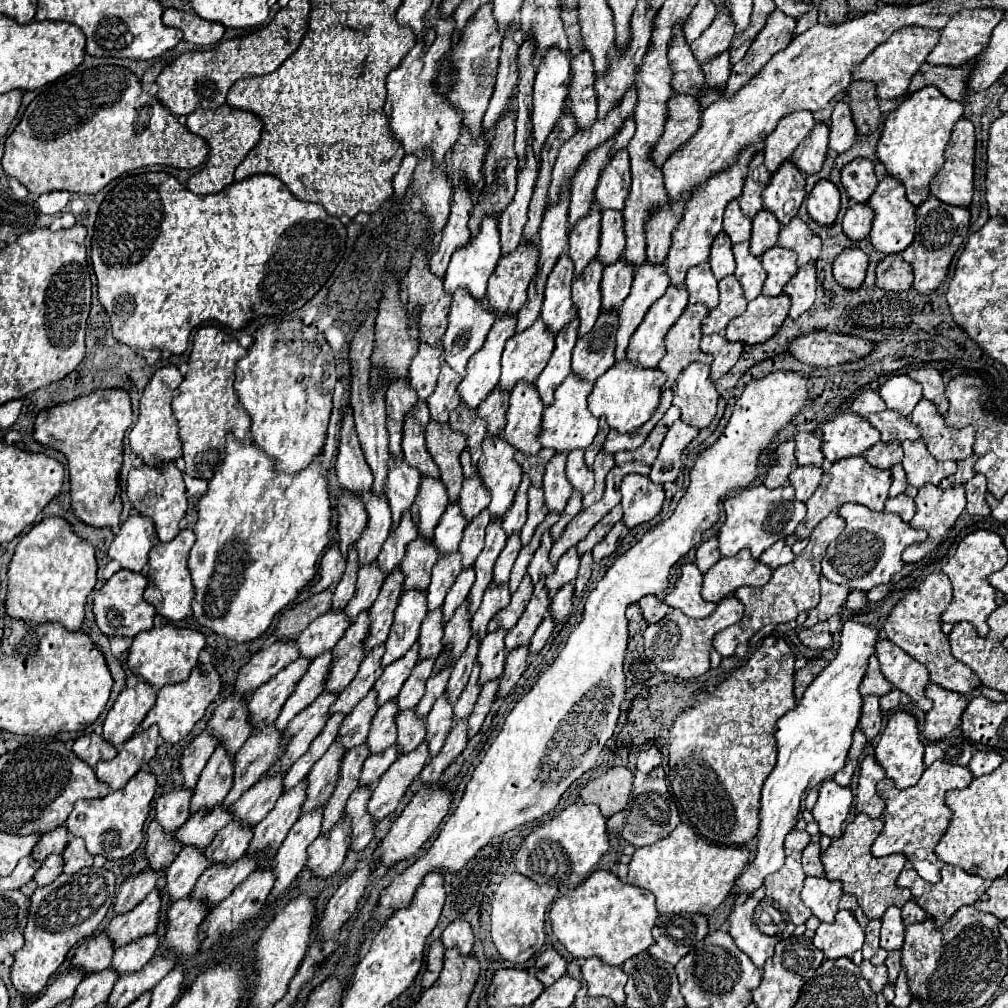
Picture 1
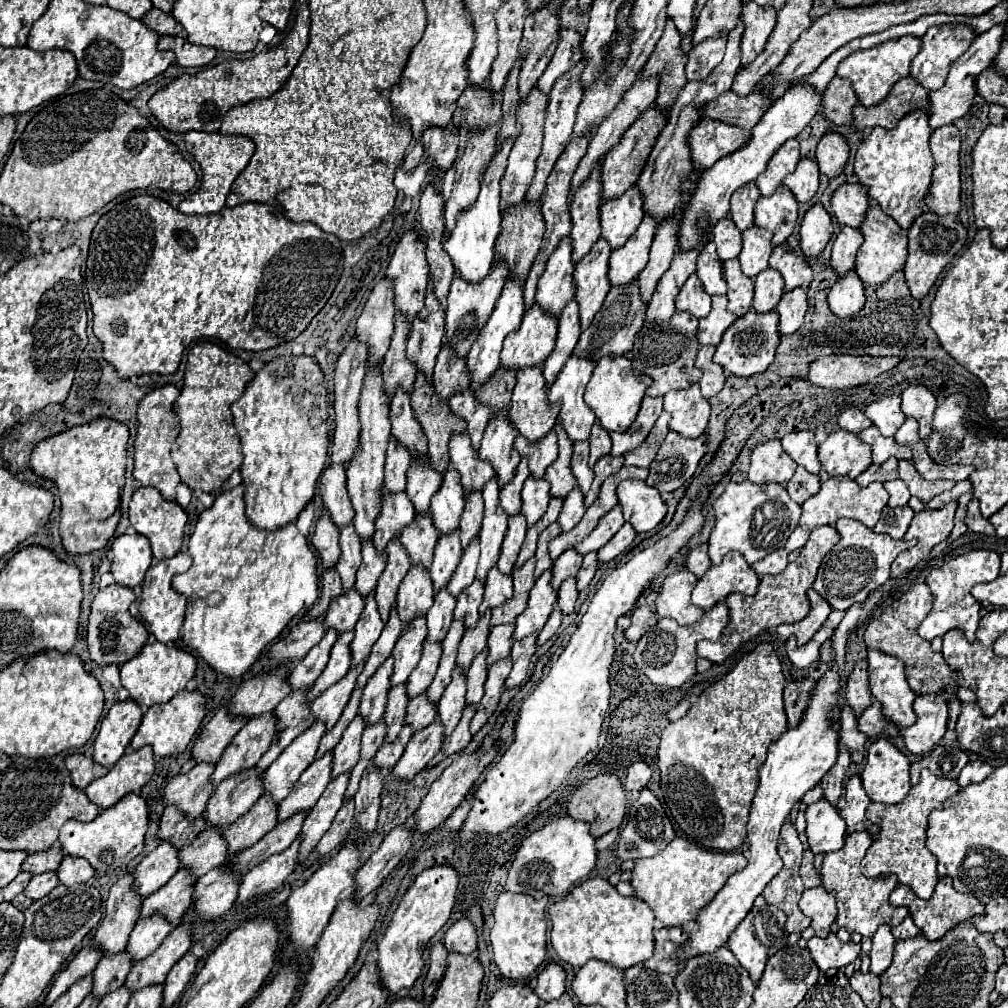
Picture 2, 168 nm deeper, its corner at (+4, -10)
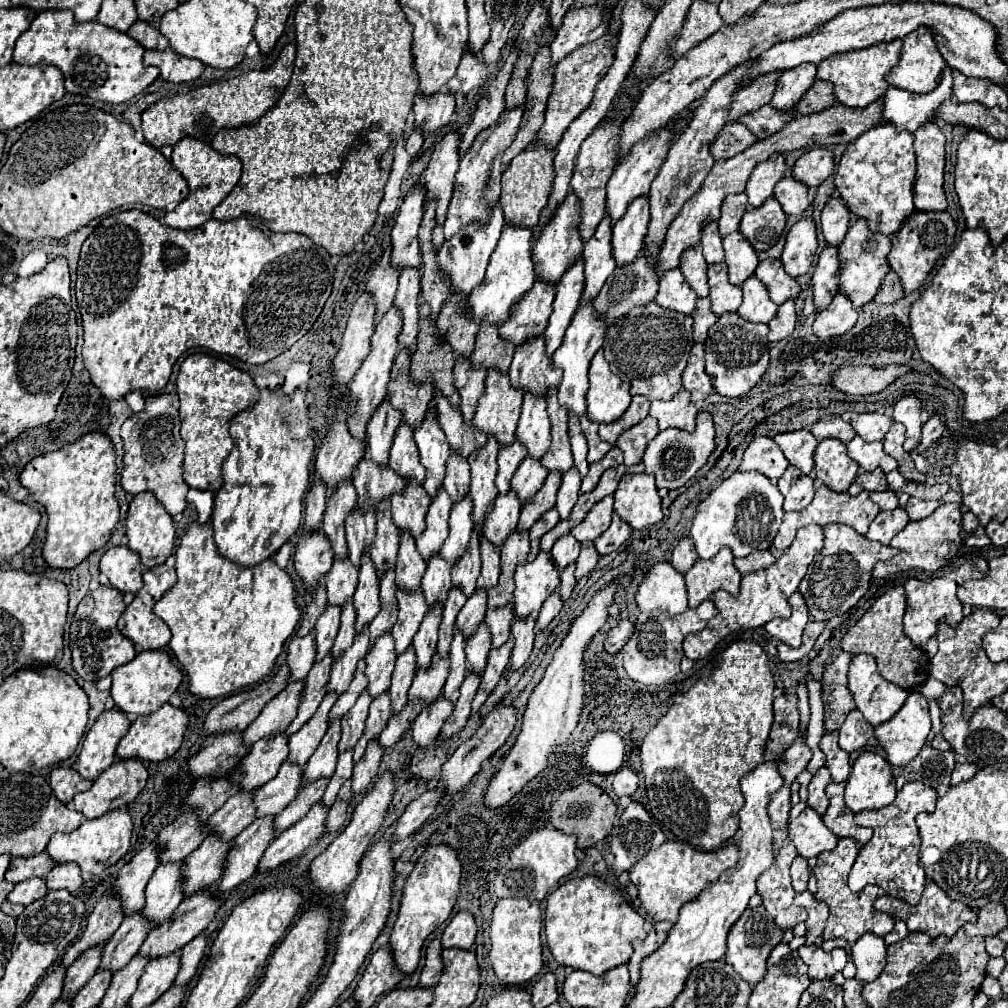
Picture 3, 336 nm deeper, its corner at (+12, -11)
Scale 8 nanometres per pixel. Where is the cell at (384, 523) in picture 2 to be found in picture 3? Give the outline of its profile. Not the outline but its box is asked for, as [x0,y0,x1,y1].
[352,456,406,508]

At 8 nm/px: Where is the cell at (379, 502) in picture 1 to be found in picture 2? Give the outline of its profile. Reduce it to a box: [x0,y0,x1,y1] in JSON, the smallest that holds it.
[346,369,390,541]

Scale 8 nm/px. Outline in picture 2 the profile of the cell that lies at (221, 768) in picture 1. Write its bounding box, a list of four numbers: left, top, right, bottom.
[210,713,274,785]

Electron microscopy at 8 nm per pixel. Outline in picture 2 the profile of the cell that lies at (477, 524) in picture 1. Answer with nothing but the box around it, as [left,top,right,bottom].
[460,495,484,549]

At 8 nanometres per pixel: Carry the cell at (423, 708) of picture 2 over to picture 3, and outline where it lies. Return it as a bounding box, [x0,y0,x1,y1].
[408,652,450,704]

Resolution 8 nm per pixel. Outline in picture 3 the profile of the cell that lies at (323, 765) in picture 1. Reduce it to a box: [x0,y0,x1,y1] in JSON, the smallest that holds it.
[338,690,372,752]

